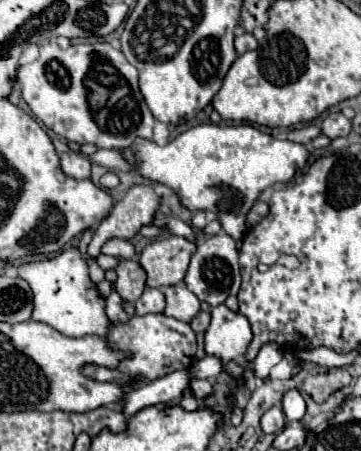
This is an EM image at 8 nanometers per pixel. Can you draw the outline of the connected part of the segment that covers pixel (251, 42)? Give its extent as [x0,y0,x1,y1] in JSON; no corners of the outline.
[234,33,258,55]

